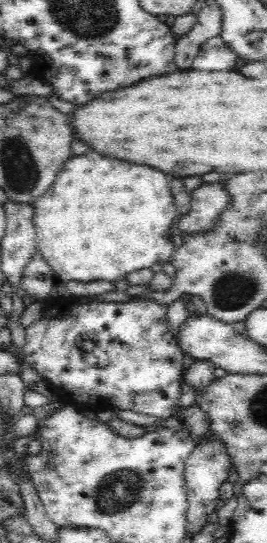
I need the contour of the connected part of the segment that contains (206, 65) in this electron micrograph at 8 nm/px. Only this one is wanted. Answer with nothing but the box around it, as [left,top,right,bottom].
[192,36,235,71]

